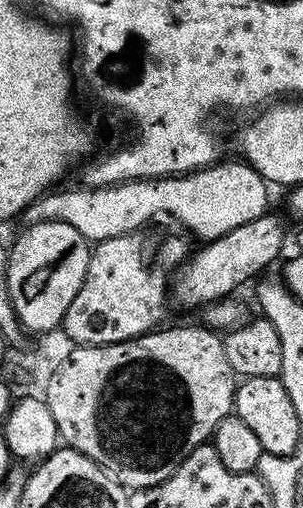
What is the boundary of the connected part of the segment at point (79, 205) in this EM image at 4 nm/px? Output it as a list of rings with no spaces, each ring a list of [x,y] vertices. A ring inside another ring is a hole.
[[[241,160],[238,161],[230,161],[227,165],[215,163],[209,165],[207,169],[195,169],[193,173],[157,179],[123,181],[116,185],[81,187],[82,189],[59,188],[57,191],[47,191],[22,212],[20,221],[23,226],[35,225],[41,221],[69,223],[70,226],[76,227],[76,231],[80,231],[80,235],[84,235],[87,241],[97,243],[109,237],[119,237],[125,233],[141,230],[145,226],[142,225],[145,221],[150,221],[153,217],[160,216],[161,213],[167,213],[168,216],[175,217],[184,228],[191,229],[196,236],[204,237],[202,239],[212,242],[218,237],[224,236],[225,233],[232,232],[241,224],[246,224],[265,214],[268,209],[266,207],[266,188],[268,188],[266,178],[260,176],[250,165]]]

